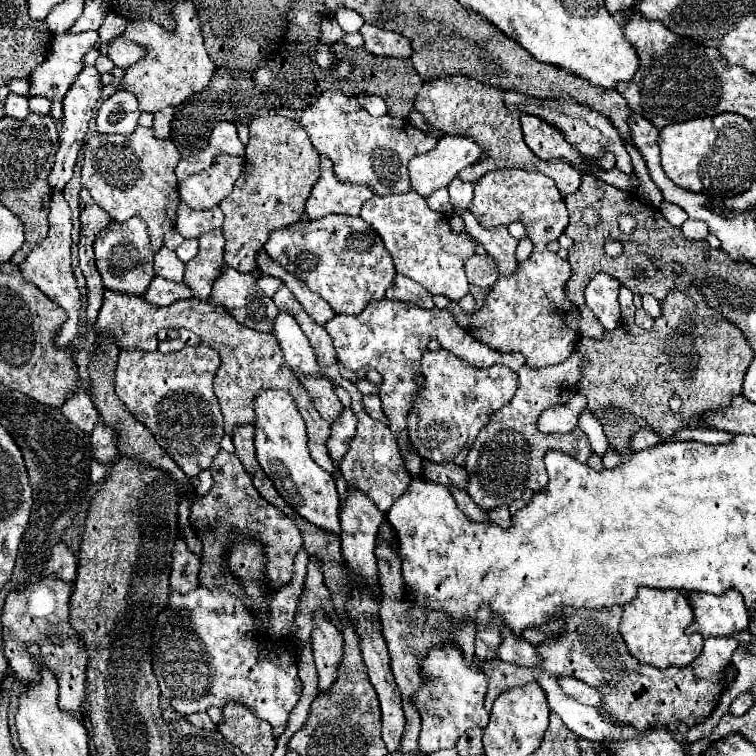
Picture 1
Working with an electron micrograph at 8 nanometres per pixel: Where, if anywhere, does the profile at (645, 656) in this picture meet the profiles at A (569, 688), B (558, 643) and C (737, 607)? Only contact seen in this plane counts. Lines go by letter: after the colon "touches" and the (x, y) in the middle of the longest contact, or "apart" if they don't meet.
A: apart
B: touches (648, 664)
C: touches (692, 621)

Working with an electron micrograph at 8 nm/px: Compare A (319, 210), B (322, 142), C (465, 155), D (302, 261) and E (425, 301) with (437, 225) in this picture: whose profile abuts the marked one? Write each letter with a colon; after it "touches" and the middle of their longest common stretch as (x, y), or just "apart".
A: touches (364, 204)
B: touches (392, 193)
C: touches (417, 194)
D: touches (382, 241)
E: touches (416, 281)

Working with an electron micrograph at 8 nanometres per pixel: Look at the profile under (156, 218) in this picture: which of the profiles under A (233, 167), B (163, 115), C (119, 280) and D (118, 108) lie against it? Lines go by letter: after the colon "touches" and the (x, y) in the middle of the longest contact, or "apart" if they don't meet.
A: touches (178, 191)
B: touches (156, 136)
C: touches (144, 223)
D: touches (117, 133)

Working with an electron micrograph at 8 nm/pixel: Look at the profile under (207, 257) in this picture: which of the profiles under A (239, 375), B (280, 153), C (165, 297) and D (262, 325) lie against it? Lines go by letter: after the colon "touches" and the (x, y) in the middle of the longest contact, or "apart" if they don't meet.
A: touches (200, 298)
B: touches (223, 247)
C: touches (189, 287)
D: touches (214, 280)

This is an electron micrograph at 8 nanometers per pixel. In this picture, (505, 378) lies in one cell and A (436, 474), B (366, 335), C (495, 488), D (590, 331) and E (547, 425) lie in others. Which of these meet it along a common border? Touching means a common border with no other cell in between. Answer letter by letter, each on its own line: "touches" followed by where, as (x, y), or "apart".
A: touches (444, 461)
B: touches (478, 367)
C: touches (491, 415)
D: apart
E: apart

